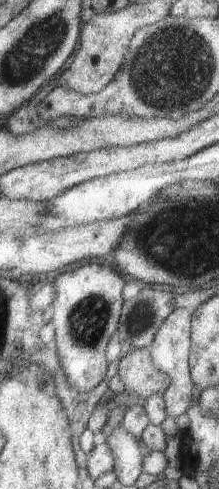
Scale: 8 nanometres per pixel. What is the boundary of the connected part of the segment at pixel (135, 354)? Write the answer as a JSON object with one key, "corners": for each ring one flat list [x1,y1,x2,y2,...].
{"corners":[[134,348,129,353,122,352,118,358,117,375,124,383,124,389,138,395,142,404,152,393,163,393,168,386,169,378,162,371,159,371,153,364,148,348]]}

